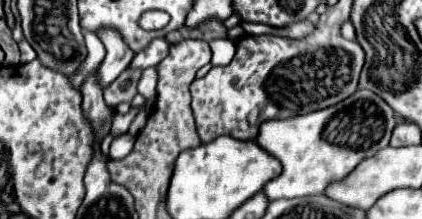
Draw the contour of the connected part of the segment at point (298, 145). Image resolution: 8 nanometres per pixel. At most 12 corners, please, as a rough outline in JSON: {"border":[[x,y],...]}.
{"border":[[359,89],[261,123],[269,201],[319,195],[387,147],[395,111]]}

